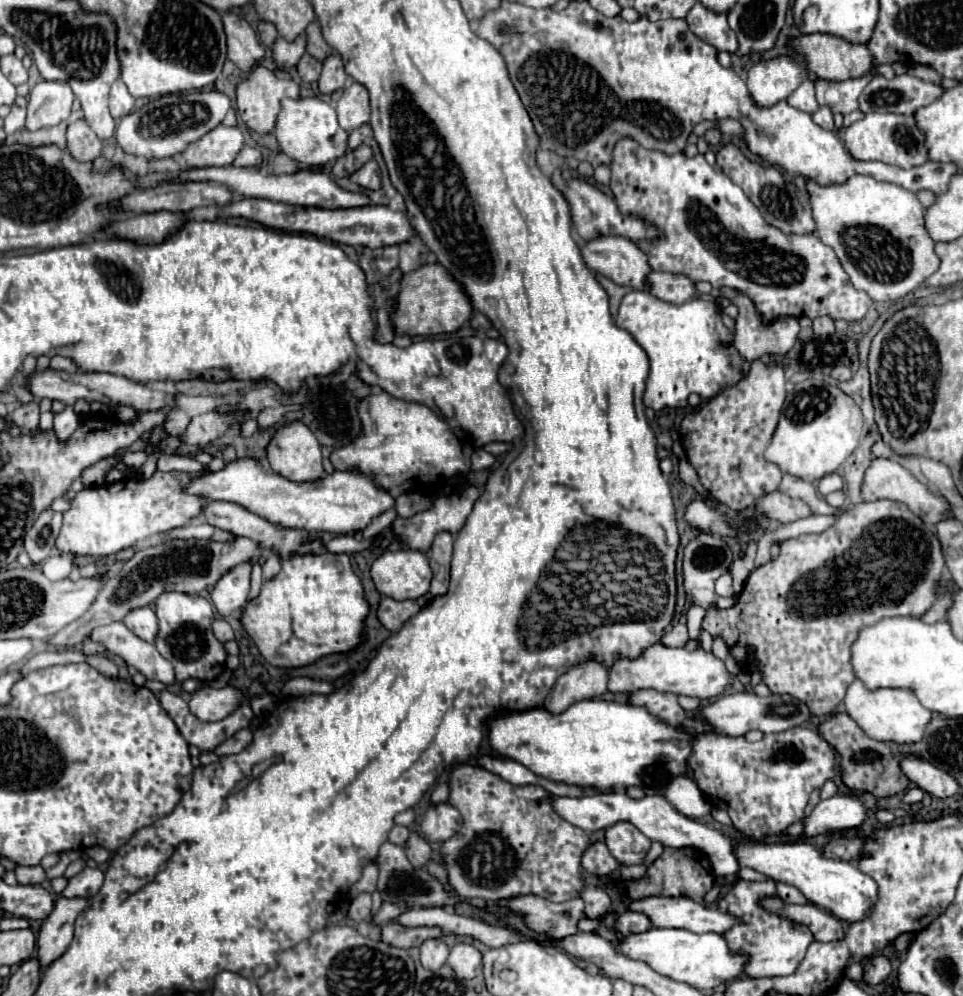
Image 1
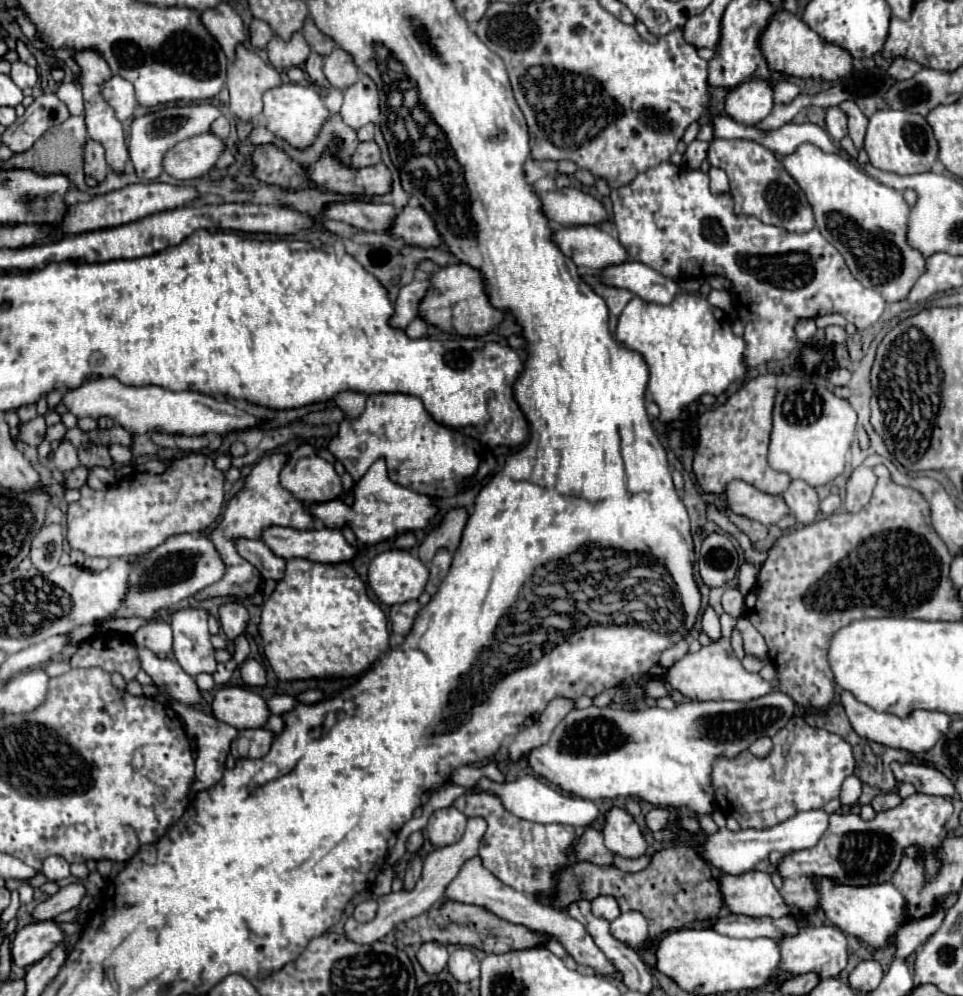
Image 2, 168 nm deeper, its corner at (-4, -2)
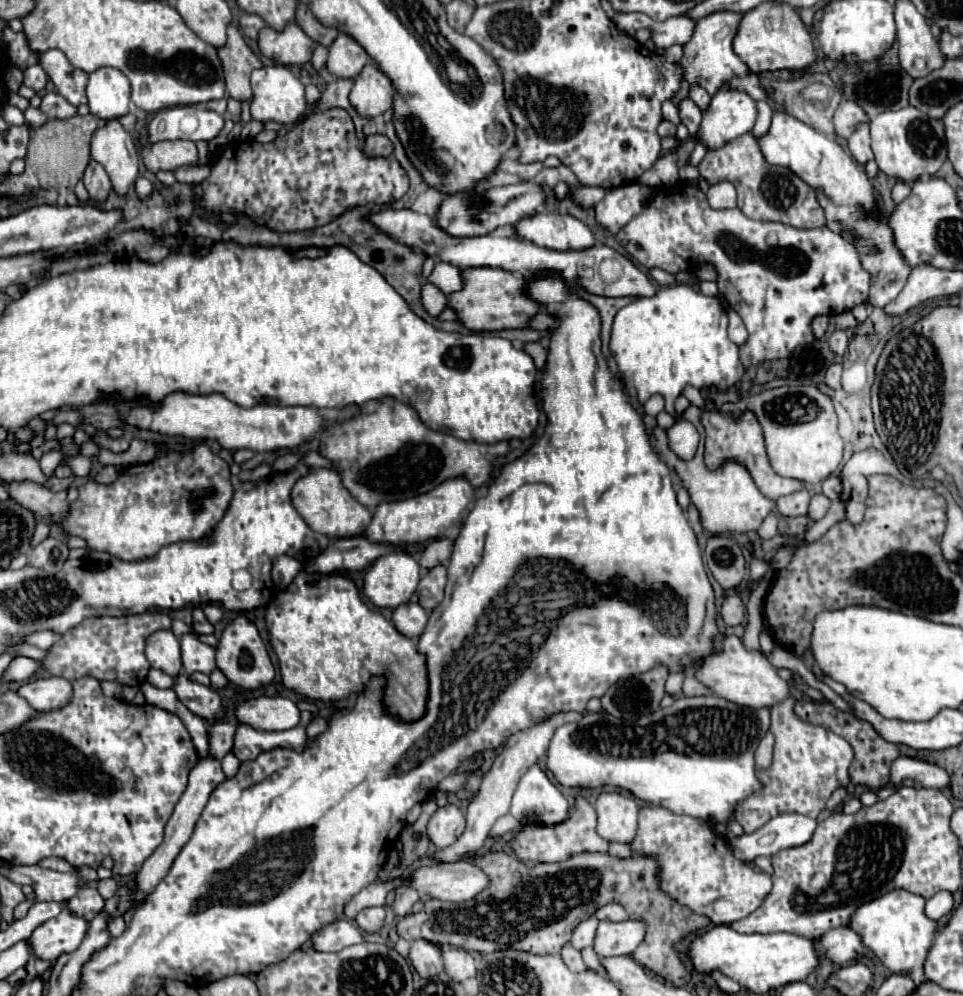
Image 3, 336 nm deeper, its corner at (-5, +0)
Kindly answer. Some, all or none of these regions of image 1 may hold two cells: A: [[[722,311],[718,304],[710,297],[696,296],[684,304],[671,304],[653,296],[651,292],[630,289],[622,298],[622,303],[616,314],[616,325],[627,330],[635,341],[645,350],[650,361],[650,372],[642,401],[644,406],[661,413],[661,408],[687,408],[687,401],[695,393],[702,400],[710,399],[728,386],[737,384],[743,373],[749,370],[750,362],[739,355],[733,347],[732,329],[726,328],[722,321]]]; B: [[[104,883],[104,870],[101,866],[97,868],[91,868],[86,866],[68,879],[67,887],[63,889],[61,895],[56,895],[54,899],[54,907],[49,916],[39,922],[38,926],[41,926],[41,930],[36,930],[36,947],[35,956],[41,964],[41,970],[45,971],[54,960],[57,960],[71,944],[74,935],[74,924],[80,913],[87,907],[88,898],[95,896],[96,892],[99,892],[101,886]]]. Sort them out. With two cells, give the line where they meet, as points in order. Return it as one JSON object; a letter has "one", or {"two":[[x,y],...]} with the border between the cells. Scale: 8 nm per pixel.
{"A":"one","B":{"two":[[60,895],[84,897],[87,899]]}}

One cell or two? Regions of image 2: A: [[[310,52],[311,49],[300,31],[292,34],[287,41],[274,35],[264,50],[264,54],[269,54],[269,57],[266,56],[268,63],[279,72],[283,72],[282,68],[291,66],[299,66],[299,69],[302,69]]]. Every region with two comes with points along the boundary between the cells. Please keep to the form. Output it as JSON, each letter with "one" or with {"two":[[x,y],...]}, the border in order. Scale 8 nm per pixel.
{"A":"one"}

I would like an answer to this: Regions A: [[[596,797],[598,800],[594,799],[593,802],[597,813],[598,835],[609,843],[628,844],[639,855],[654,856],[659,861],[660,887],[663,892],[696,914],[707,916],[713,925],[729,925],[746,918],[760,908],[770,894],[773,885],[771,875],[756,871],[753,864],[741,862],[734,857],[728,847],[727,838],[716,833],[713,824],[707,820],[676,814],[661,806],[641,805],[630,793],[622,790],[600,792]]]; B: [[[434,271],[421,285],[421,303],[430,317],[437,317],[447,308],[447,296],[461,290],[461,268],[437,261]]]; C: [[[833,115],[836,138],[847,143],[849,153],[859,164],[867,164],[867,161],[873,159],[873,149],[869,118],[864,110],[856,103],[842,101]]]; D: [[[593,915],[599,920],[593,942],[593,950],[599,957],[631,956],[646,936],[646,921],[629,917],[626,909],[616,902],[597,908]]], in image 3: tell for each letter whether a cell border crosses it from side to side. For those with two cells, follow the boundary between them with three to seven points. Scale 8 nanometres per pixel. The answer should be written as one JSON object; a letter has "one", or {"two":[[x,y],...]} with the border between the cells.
{"A":{"two":[[640,804],[636,818],[636,835],[629,844]]},"B":{"two":[[424,282],[432,283],[446,296]]},"C":{"two":[[868,121],[862,120],[845,141]]},"D":{"two":[[628,917],[620,921],[609,919],[599,921]]}}

